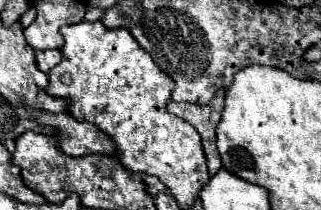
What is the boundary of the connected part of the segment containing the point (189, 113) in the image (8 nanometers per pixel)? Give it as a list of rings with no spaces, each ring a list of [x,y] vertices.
[[[222,89],[214,95],[214,99],[208,105],[176,103],[176,101],[168,103],[168,111],[172,115],[188,121],[200,133],[210,175],[216,175],[216,171],[222,167],[222,159],[216,149],[216,125],[220,121],[222,109],[224,109],[224,91]]]

